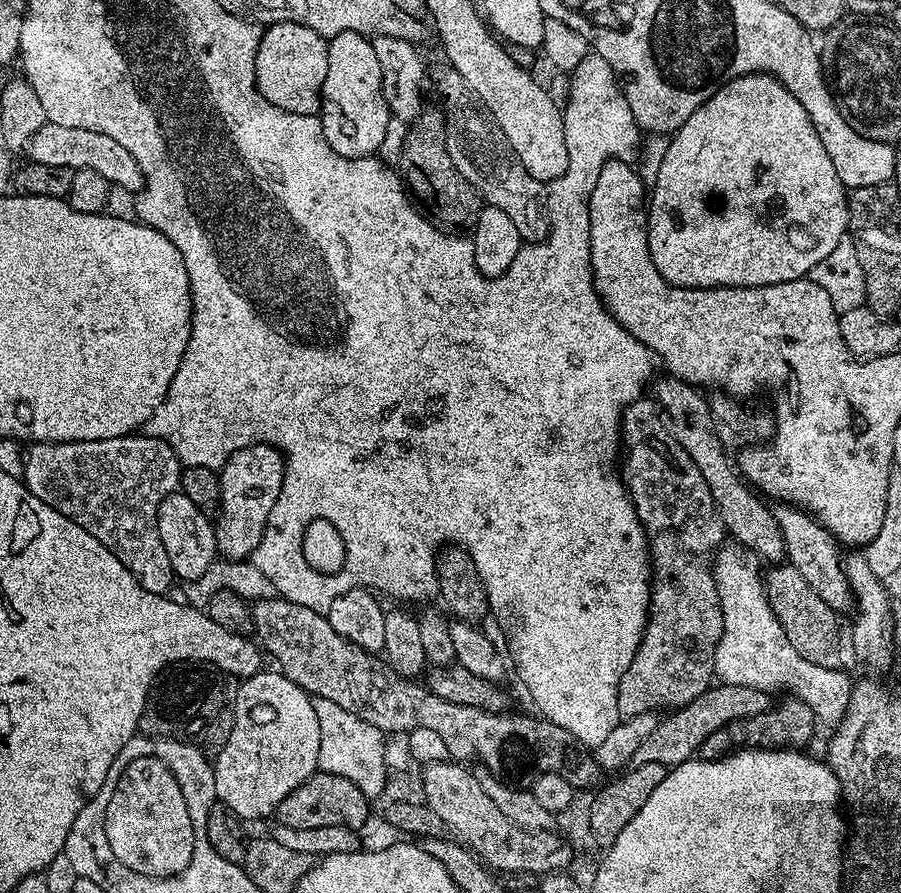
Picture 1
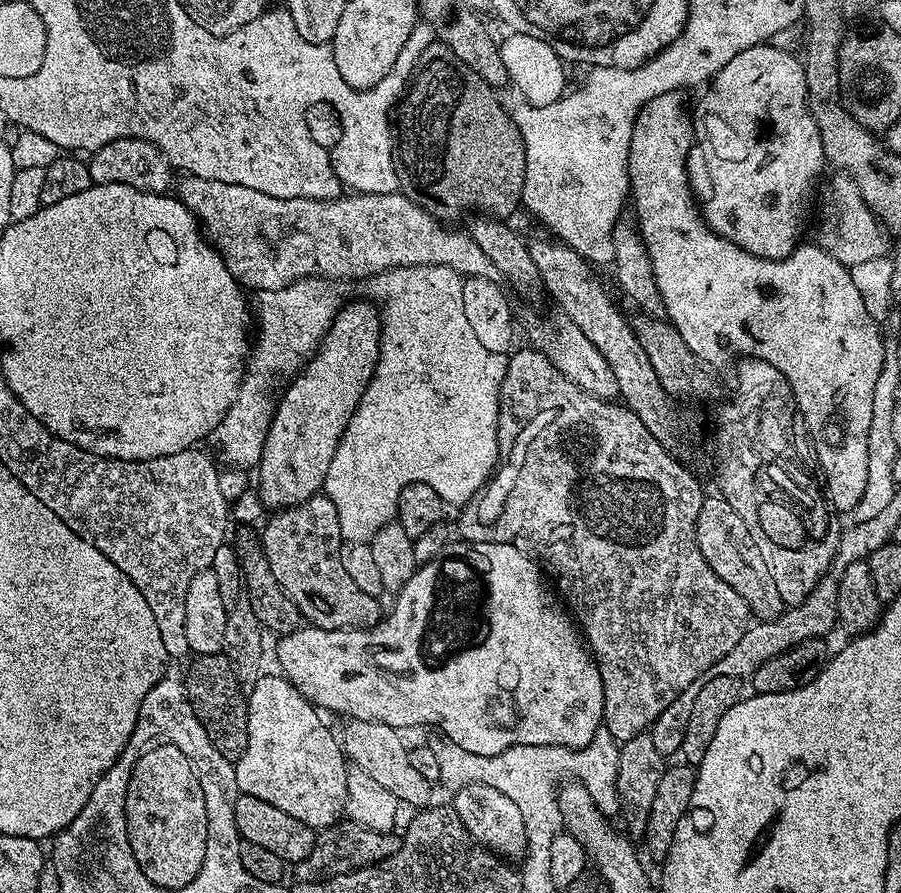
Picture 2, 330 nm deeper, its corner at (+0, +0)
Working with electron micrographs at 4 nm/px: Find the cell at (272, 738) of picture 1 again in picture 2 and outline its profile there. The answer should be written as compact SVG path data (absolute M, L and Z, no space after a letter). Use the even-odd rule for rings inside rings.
M261 674L253 692L246 696L248 701L248 741L242 758L235 761L236 784L245 796L262 798L270 806L298 818L306 826L323 830L331 828L345 815L347 806L347 782L339 776L328 776L336 772L346 757L341 741L324 725L325 717L315 704L306 699L283 675Z

